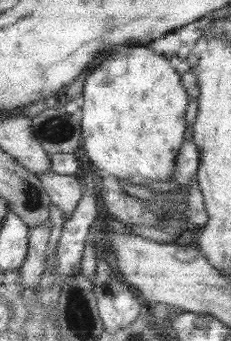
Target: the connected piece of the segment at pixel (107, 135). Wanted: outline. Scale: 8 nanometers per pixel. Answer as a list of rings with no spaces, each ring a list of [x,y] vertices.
[[[129,45],[129,46],[114,46],[110,48],[110,55],[106,60],[102,60],[90,74],[86,77],[83,86],[84,104],[80,110],[81,118],[81,136],[84,139],[82,143],[81,156],[84,162],[96,168],[102,174],[111,175],[115,177],[120,183],[133,184],[138,186],[148,186],[152,182],[170,181],[173,178],[173,173],[176,167],[176,156],[180,152],[180,147],[185,143],[186,123],[185,112],[188,106],[189,96],[184,86],[182,86],[181,76],[176,69],[170,64],[170,57],[164,53],[154,52],[154,50],[148,48],[147,45]]]

